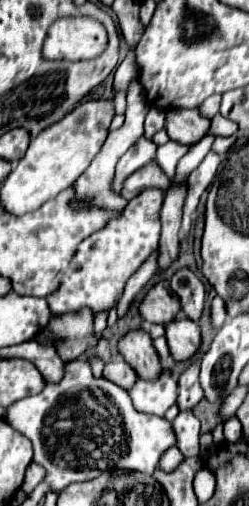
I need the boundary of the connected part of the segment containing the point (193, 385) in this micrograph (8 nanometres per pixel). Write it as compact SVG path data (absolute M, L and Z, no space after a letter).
M199 359L191 361L191 365L179 375L179 397L177 397L177 405L181 411L185 409L193 409L201 397L203 397L203 389L199 385Z

